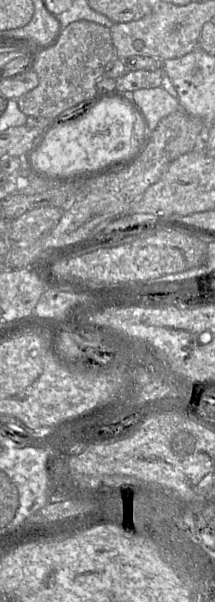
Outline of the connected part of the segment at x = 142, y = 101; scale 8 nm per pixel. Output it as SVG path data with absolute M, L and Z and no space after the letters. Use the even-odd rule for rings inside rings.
M161 87L140 89L127 95L132 105L143 113L150 132L155 130L163 118L181 110L179 98Z

